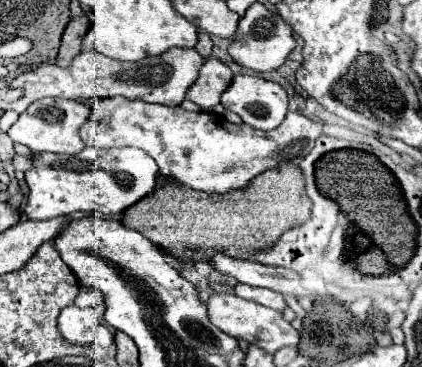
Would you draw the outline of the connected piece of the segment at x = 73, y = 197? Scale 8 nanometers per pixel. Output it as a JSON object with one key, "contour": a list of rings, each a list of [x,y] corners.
{"contour":[[[84,148],[74,156],[38,154],[38,160],[26,172],[30,194],[24,214],[32,220],[48,220],[72,212],[118,214],[154,192],[156,178],[156,162],[138,148]]]}

